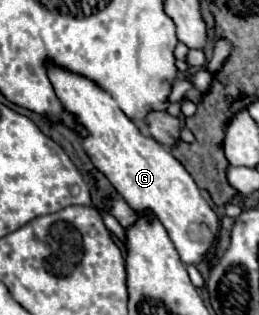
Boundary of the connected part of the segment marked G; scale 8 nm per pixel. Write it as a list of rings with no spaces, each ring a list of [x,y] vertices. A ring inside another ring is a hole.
[[[50,59],[44,61],[44,67],[64,111],[68,111],[86,131],[86,135],[80,135],[80,143],[94,167],[114,185],[132,209],[150,209],[160,219],[182,263],[196,265],[204,261],[218,233],[218,217],[202,199],[200,189],[184,165],[164,145],[154,141],[154,137],[144,133],[130,117],[126,117],[114,97],[94,81],[72,73]]]

